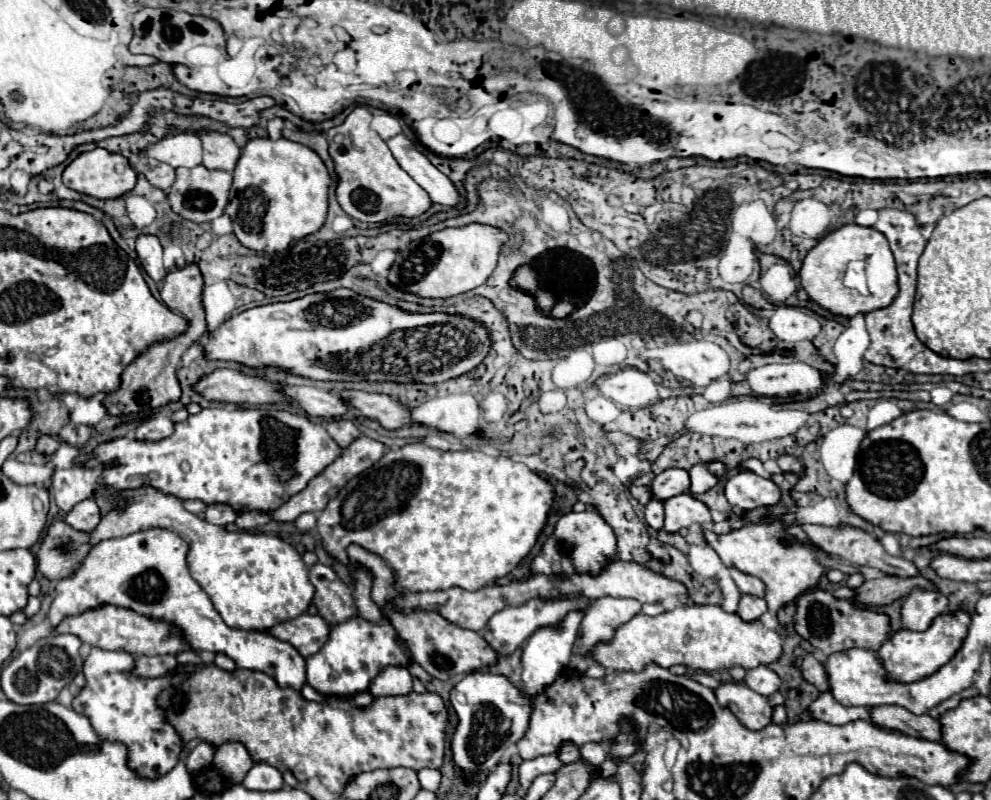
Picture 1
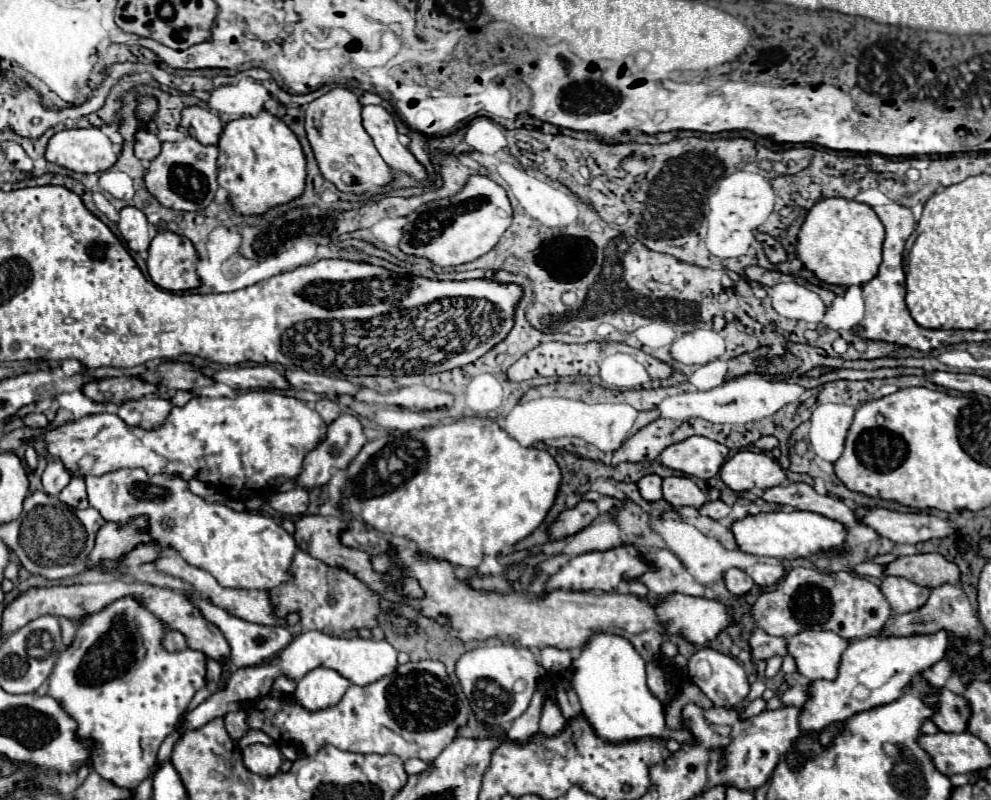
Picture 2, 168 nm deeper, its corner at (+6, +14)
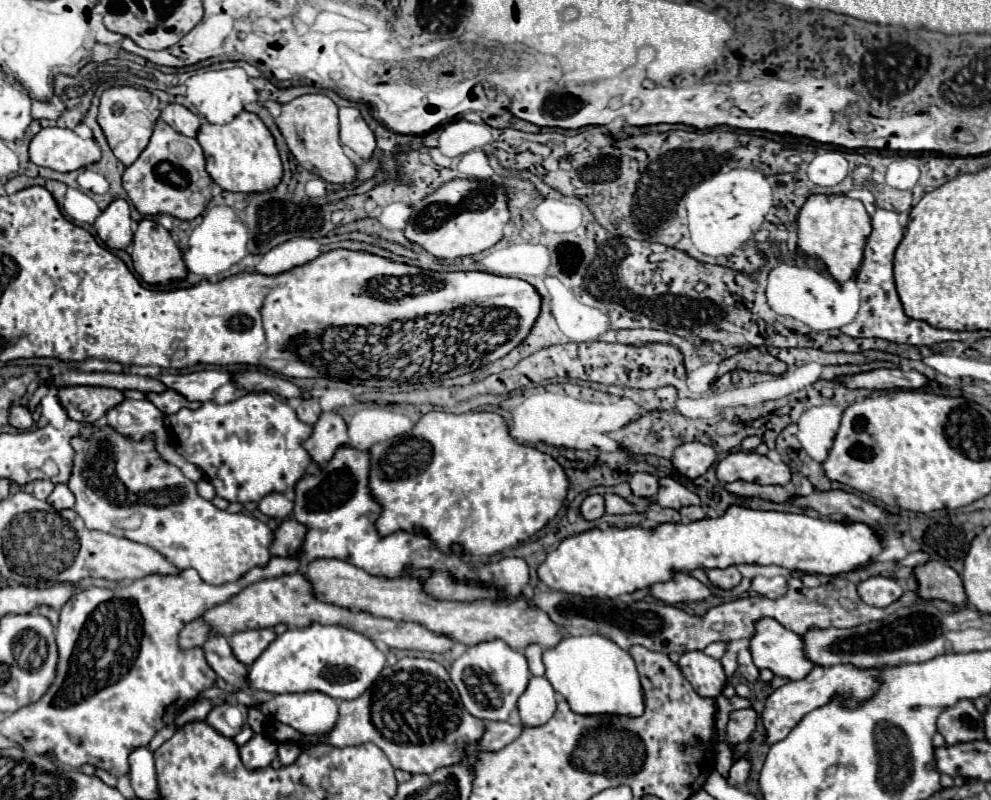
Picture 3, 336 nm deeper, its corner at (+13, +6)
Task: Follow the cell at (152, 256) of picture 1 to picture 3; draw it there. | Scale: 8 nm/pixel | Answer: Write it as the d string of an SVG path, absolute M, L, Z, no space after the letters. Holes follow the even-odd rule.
M115 200L101 216L95 220L95 230L99 238L115 250L125 250L131 246L133 230L131 230L131 216L129 204L125 200Z

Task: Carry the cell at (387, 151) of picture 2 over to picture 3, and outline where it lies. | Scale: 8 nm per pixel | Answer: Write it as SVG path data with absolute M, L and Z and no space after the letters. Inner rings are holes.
M341 108L341 144L355 150L363 160L369 160L377 148L377 140L357 108Z

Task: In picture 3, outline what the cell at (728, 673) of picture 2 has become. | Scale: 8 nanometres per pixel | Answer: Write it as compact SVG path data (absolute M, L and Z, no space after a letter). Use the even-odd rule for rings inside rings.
M695 650L681 654L679 668L691 682L695 692L703 698L719 698L727 686L727 676L719 660Z

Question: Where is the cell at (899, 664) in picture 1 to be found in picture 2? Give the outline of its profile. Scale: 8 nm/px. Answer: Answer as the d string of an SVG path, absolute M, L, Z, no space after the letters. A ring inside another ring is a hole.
M936 632L928 636L910 638L880 638L868 636L864 640L854 640L842 654L838 676L834 680L814 680L808 684L808 700L800 708L798 724L804 730L820 730L834 722L842 722L856 712L876 708L878 704L888 704L896 700L902 690L916 680L924 670L934 666L944 658L948 648L948 634Z

